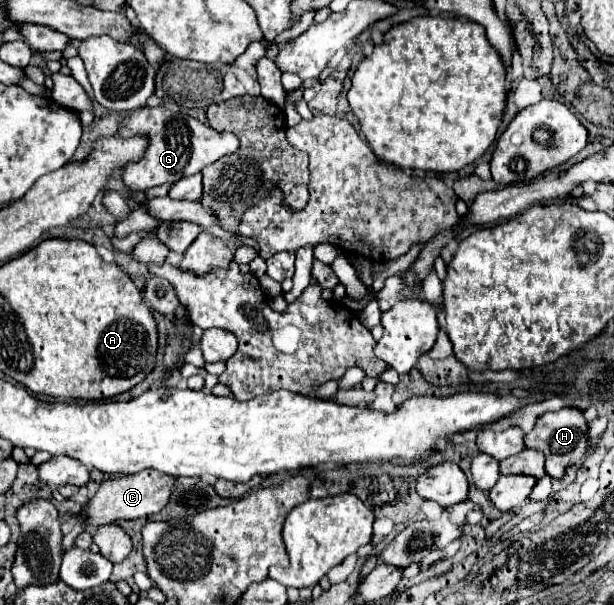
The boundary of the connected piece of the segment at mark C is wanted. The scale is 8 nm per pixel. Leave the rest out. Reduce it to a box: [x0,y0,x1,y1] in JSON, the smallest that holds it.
[86,470,176,526]

